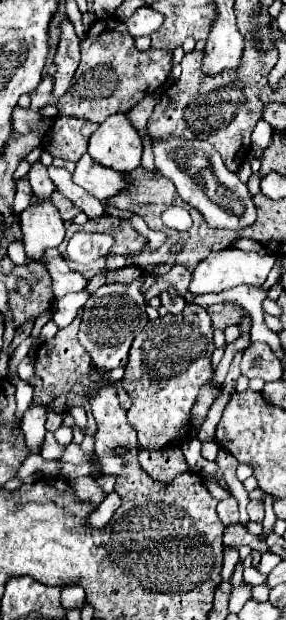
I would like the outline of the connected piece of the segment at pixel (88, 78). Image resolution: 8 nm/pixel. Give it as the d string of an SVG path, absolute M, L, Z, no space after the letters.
M111 17L111 31L105 21L97 21L89 29L85 41L81 41L81 63L67 95L53 97L53 79L43 77L39 87L31 93L29 109L39 111L45 105L59 105L59 111L65 115L75 115L95 123L103 123L109 115L127 113L145 95L161 87L167 81L167 75L171 73L171 59L173 55L169 51L135 49L133 37L127 33L127 27L115 17Z

